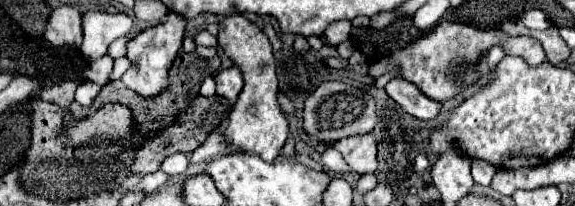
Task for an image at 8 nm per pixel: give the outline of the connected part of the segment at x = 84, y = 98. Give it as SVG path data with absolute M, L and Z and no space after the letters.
M82 82L82 84L78 84L78 88L76 88L76 100L78 100L80 104L88 106L88 104L96 98L98 92L100 92L100 86L98 86L98 84Z

